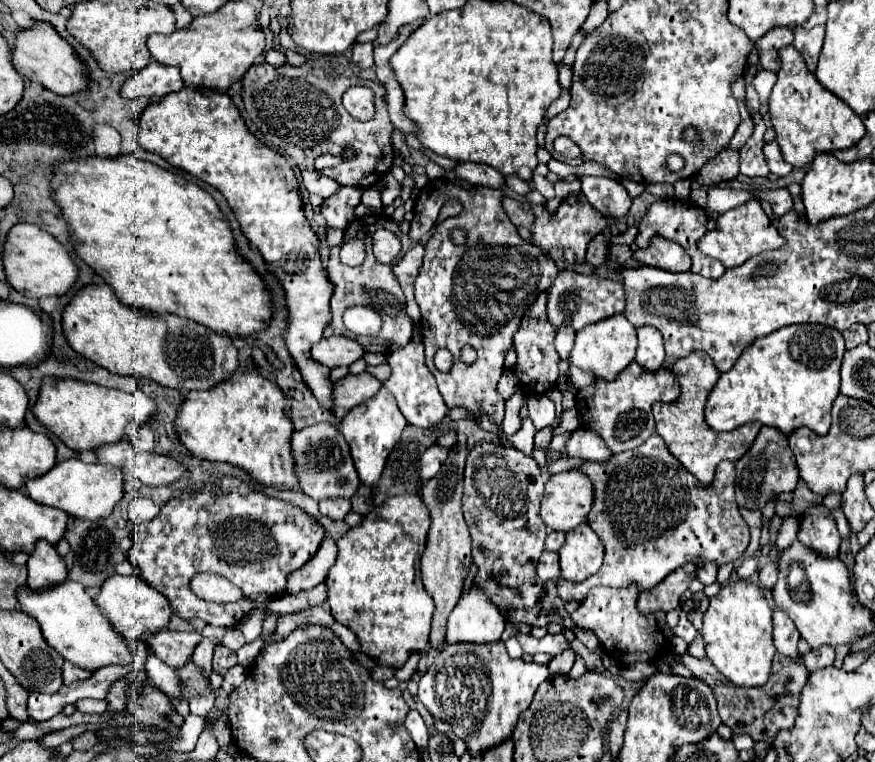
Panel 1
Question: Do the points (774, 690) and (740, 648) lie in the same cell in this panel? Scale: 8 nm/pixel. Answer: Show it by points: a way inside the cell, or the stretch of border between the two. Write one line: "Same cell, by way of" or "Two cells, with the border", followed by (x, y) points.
Two cells, with the border (734, 684), (737, 687), (746, 688), (760, 687), (764, 684), (767, 684), (770, 677), (772, 662), (774, 656), (777, 653)

